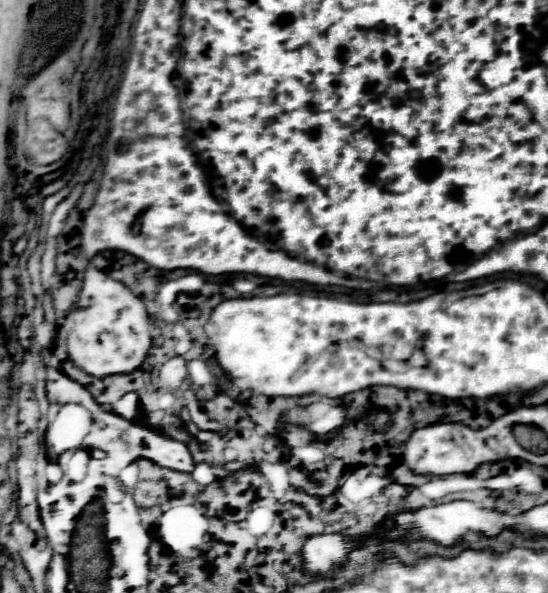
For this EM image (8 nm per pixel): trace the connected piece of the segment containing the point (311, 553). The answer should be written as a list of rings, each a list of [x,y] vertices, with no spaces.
[[[339,532],[308,537],[310,536],[302,540],[303,558],[305,558],[303,570],[309,570],[311,574],[319,574],[319,576],[329,576],[335,570],[335,566],[345,560],[347,552],[357,546],[355,540],[345,538]]]

